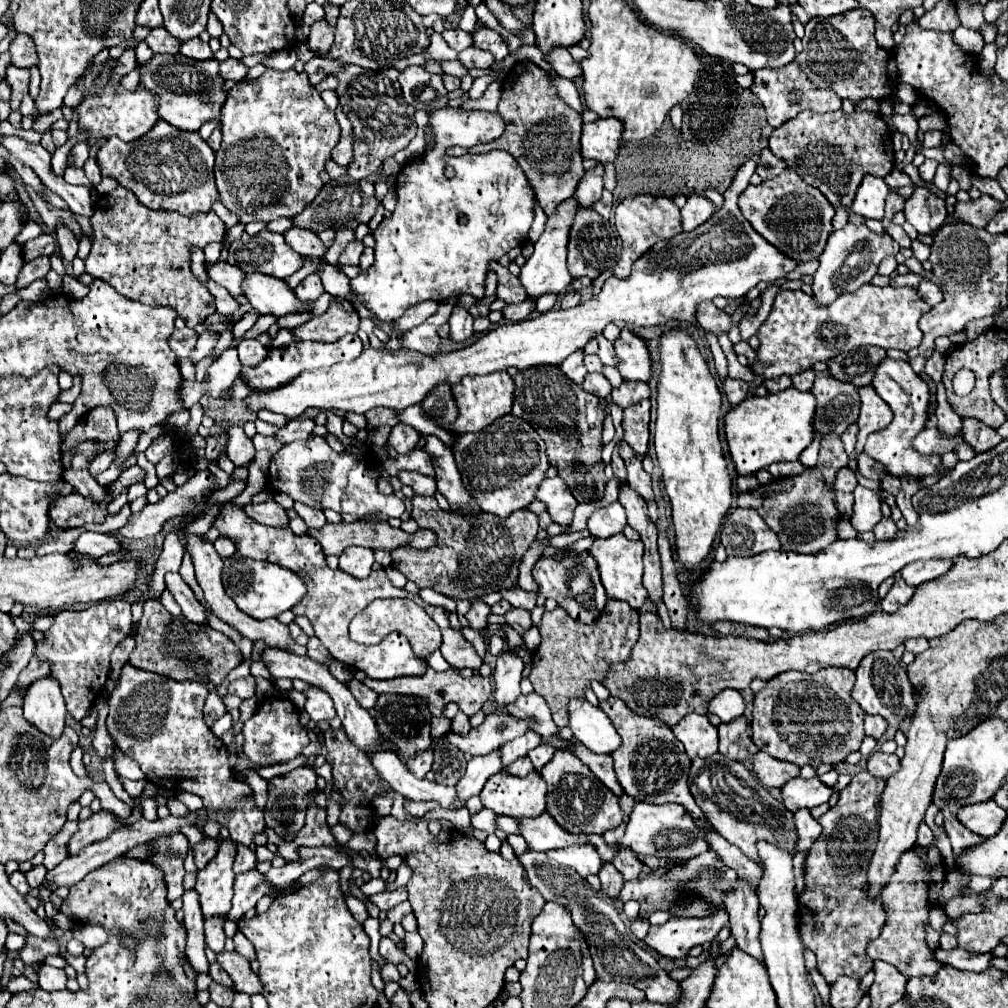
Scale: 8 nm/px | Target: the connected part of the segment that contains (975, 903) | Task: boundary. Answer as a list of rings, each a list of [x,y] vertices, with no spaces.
[[[953,897],[949,903],[945,903],[945,913],[949,921],[957,921],[965,913],[979,913],[983,911],[983,903],[979,897]]]

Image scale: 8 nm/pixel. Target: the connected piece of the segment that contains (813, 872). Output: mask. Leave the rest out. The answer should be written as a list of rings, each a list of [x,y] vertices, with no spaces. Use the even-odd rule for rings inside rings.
[[[861,771],[851,779],[851,783],[839,793],[839,801],[825,815],[819,817],[819,825],[823,827],[821,837],[807,851],[805,859],[805,889],[799,897],[799,929],[803,945],[817,955],[817,971],[823,979],[833,985],[837,977],[863,977],[871,969],[871,957],[867,955],[869,941],[877,939],[881,933],[881,925],[885,925],[885,909],[881,899],[869,901],[865,897],[865,869],[869,869],[871,855],[875,851],[877,833],[879,833],[879,801],[885,789],[883,779],[875,779],[867,771]]]

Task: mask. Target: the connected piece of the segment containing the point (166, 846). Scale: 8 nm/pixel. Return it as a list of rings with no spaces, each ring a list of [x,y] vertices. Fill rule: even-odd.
[[[173,833],[173,837],[157,837],[153,845],[155,855],[151,855],[149,861],[153,865],[159,865],[161,871],[165,873],[165,883],[169,889],[167,899],[173,901],[183,893],[183,875],[185,875],[183,859],[187,857],[189,841],[183,833]]]

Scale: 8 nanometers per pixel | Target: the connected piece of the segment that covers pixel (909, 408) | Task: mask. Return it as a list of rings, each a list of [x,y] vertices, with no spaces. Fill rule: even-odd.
[[[885,357],[885,361],[881,361],[881,365],[877,367],[877,373],[873,375],[871,385],[877,391],[877,395],[891,407],[895,417],[893,417],[893,421],[887,429],[871,433],[867,437],[865,453],[869,457],[877,459],[891,475],[897,475],[897,477],[901,473],[909,473],[909,475],[921,479],[923,475],[935,473],[941,465],[939,455],[921,455],[911,447],[911,439],[921,429],[925,429],[925,423],[927,423],[927,407],[929,407],[929,387],[927,387],[927,383],[923,379],[919,379],[919,375],[915,375],[909,361]]]

